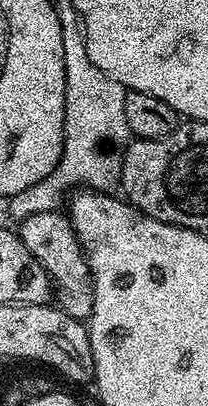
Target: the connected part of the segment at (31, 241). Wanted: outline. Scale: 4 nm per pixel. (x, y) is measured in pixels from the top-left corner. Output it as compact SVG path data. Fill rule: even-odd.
M58 210L33 213L33 217L18 224L17 234L25 249L29 249L29 253L33 253L33 257L37 257L37 261L47 270L58 306L73 318L87 321L90 320L93 309L95 282L87 264L87 256L83 254L83 246L79 244L75 230L71 228L70 218L66 214L59 214Z

